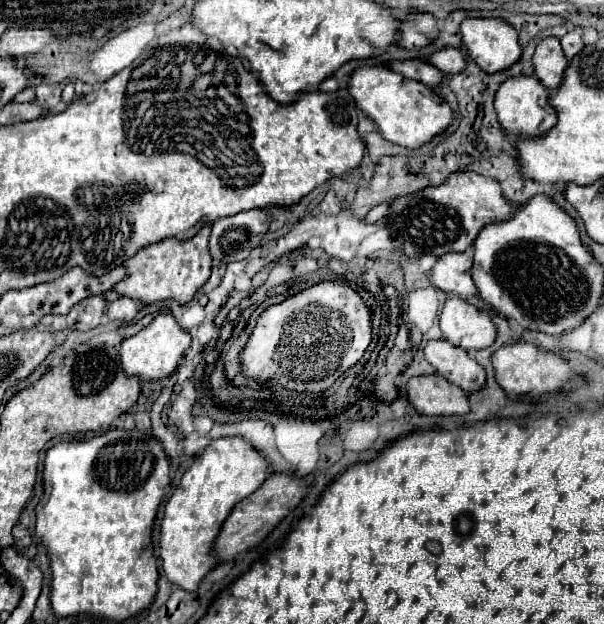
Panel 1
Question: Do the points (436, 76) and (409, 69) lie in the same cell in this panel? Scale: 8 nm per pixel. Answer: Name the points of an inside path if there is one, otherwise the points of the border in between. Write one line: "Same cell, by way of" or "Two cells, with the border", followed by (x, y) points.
Same cell, by way of (419, 64)

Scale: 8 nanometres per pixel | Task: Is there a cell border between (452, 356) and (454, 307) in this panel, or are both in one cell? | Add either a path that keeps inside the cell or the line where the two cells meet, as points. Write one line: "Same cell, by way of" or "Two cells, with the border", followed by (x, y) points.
Two cells, with the border (444, 340), (447, 340), (449, 341), (449, 343), (452, 343), (453, 345), (461, 347), (461, 349), (465, 349), (465, 351), (472, 353)

